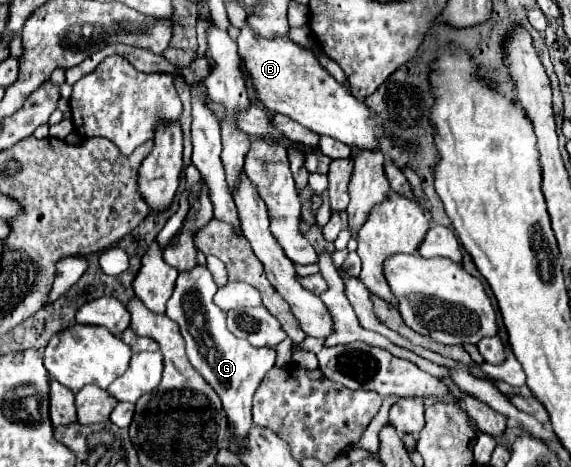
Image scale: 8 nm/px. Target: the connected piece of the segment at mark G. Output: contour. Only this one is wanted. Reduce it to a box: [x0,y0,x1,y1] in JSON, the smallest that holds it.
[166,265,276,443]

